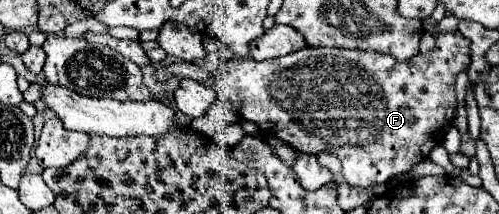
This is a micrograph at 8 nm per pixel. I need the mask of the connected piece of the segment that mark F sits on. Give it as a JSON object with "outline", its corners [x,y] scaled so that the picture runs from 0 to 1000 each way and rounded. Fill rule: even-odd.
{"outline":[[[896,150],[896,159],[880,159],[876,168],[876,206],[868,234],[860,243],[840,243],[836,262],[828,262],[816,290],[800,290],[780,252],[764,252],[764,243],[743,243],[743,234],[683,234],[683,224],[631,224],[631,215],[615,215],[615,234],[595,234],[559,271],[543,271],[543,280],[527,280],[515,290],[507,271],[459,271],[451,290],[443,290],[435,308],[435,327],[427,336],[427,355],[411,383],[411,402],[419,402],[431,449],[439,467],[455,467],[463,477],[463,505],[491,561],[515,579],[527,617],[543,617],[547,636],[555,636],[559,654],[567,654],[571,673],[587,682],[595,710],[603,720],[639,720],[639,710],[663,710],[671,720],[683,766],[687,766],[687,832],[715,879],[743,879],[756,860],[772,860],[776,841],[820,804],[832,766],[840,766],[844,748],[852,748],[864,701],[876,673],[888,673],[888,626],[892,607],[908,579],[908,542],[912,542],[912,505],[916,505],[916,467],[912,467],[912,364],[924,327],[936,327],[944,290],[944,252],[940,252],[940,187],[924,159],[924,150]]]}

